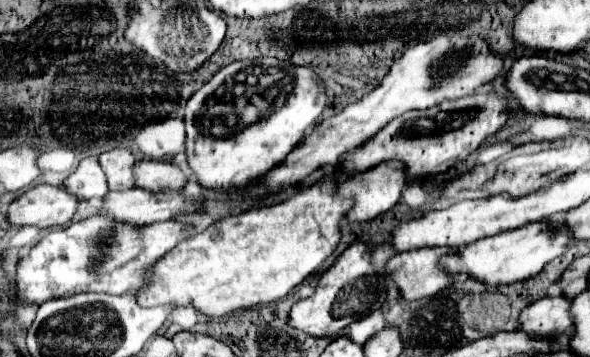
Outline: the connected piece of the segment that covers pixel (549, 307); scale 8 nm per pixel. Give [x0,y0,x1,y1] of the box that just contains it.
[519,296,573,338]

